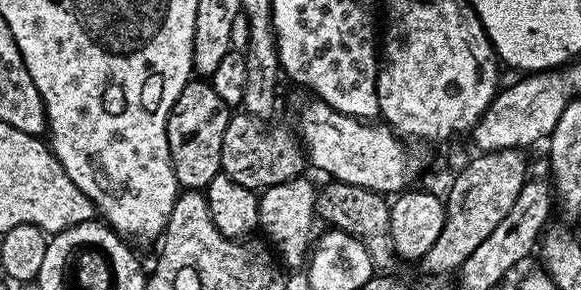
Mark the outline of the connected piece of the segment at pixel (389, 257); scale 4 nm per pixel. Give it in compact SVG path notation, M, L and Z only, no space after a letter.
M330 180L320 188L315 198L314 210L319 221L327 220L331 229L346 232L365 245L370 261L375 269L386 270L396 260L392 234L390 233L390 204L387 197L371 188L361 188L345 184L339 180Z

